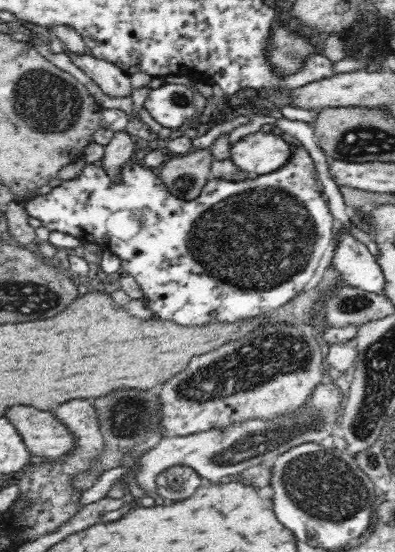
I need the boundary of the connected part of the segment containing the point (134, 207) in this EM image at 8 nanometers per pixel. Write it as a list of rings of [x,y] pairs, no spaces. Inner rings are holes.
[[[294,146],[294,152],[287,161],[278,170],[263,175],[250,176],[249,179],[232,182],[221,178],[210,178],[199,192],[194,200],[182,200],[174,196],[162,179],[157,175],[156,171],[144,166],[141,162],[133,162],[133,160],[124,163],[121,166],[120,183],[111,181],[110,175],[106,173],[106,169],[102,166],[94,166],[94,163],[87,165],[81,170],[80,175],[70,180],[62,181],[62,183],[54,187],[48,194],[36,195],[30,200],[26,200],[26,211],[28,215],[41,220],[41,224],[50,232],[58,230],[66,234],[71,234],[85,243],[94,243],[102,247],[103,251],[110,251],[116,254],[121,260],[121,267],[136,279],[140,289],[145,297],[145,306],[150,308],[154,315],[164,318],[164,320],[174,320],[178,324],[204,324],[206,316],[214,316],[220,318],[222,322],[236,322],[236,320],[244,320],[244,318],[254,318],[258,314],[264,314],[273,311],[275,308],[281,307],[289,300],[292,300],[300,291],[304,291],[304,287],[313,278],[318,262],[322,258],[322,254],[326,252],[326,248],[333,242],[332,224],[334,224],[334,216],[328,209],[328,200],[325,194],[318,187],[317,173],[314,167],[314,161],[303,146]],[[132,212],[140,214],[140,222],[142,226],[136,230],[136,220],[132,220]]]

